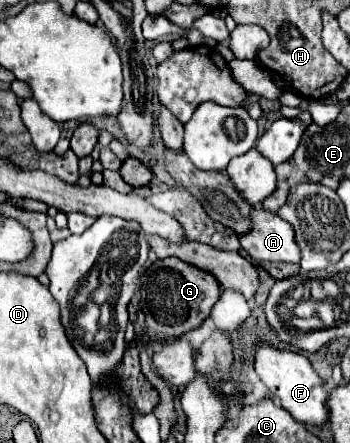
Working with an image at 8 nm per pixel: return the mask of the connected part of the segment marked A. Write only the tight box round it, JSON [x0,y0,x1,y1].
[240,205,300,263]

